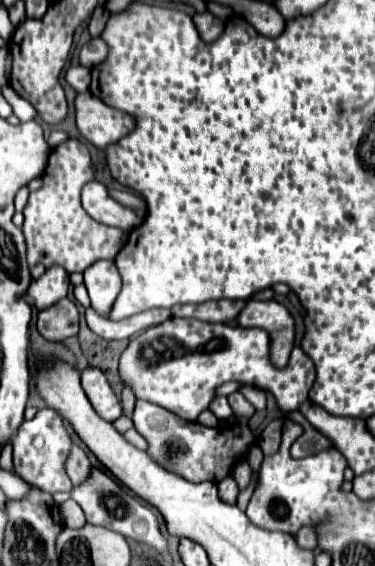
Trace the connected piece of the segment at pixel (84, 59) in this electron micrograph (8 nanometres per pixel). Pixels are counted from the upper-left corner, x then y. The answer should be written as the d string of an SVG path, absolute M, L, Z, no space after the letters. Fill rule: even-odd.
M92 38L80 50L80 66L92 68L92 66L100 64L106 58L106 54L108 54L108 46L100 38L98 40Z

